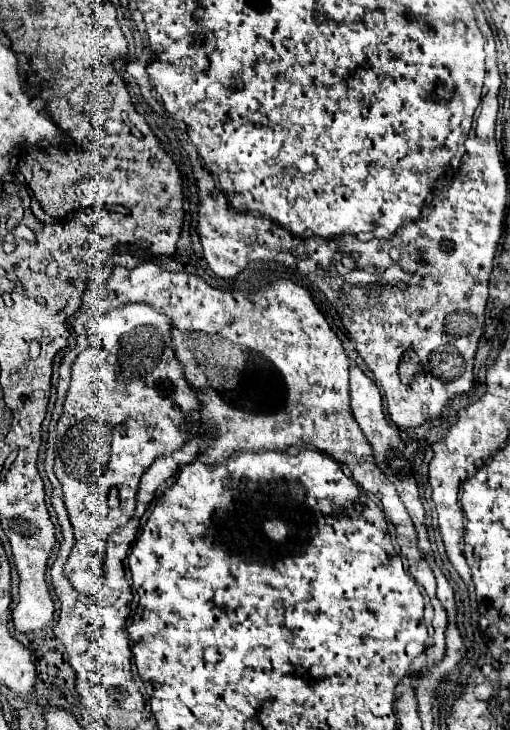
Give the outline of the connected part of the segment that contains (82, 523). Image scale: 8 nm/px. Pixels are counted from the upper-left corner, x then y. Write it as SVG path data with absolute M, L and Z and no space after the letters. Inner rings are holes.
M126 304L122 308L114 308L108 310L102 316L92 318L86 324L86 340L88 340L88 348L84 352L80 352L72 364L72 378L70 378L70 388L64 400L64 410L62 416L56 424L56 462L54 462L54 474L58 478L58 482L62 484L62 496L64 496L64 504L70 516L70 522L74 526L74 538L76 544L68 556L68 564L64 566L64 574L68 576L70 584L74 586L74 590L78 590L80 594L86 596L94 596L104 580L104 562L106 562L106 544L108 544L108 536L110 532L122 528L128 524L130 516L134 516L134 506L136 506L136 492L138 492L138 484L142 474L146 472L146 468L150 468L150 464L158 458L158 456L168 456L170 452L176 452L178 448L182 448L182 444L186 444L188 438L194 436L214 436L214 430L204 428L202 420L200 420L200 408L202 402L198 400L198 392L186 382L186 378L182 376L182 364L178 364L174 348L172 348L172 336L170 336L170 318L156 312L154 308L146 306L146 304Z

